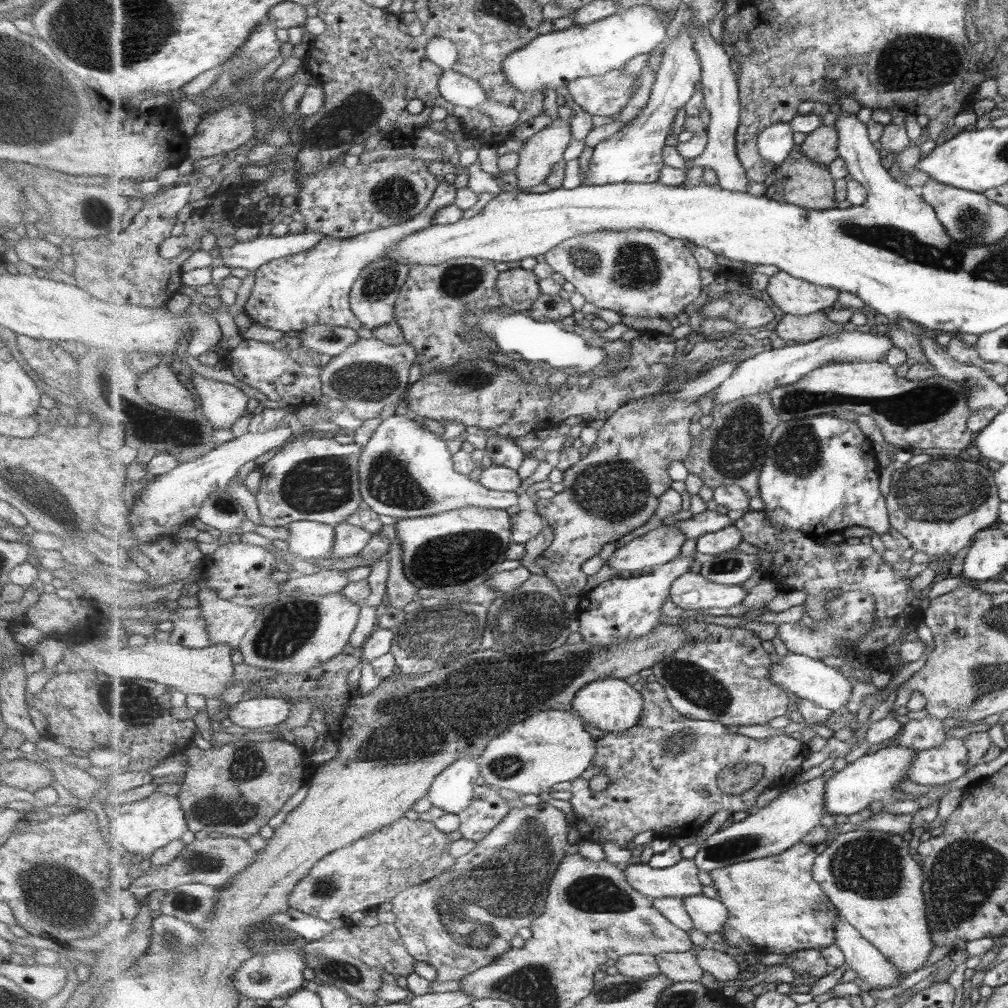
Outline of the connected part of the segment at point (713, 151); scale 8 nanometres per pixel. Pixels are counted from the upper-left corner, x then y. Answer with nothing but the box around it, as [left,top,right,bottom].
[688,27,750,192]

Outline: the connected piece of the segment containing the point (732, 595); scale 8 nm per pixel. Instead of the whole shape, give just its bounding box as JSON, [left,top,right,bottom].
[671,572,749,610]

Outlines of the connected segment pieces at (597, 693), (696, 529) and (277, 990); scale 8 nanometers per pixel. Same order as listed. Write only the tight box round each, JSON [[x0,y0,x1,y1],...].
[[573,678,644,733],[674,509,735,538],[233,949,308,1000]]

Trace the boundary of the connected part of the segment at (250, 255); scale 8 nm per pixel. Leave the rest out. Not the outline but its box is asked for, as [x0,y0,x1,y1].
[218,230,326,272]

